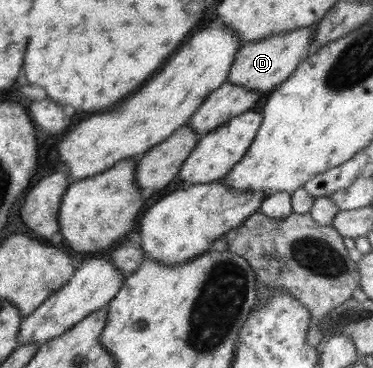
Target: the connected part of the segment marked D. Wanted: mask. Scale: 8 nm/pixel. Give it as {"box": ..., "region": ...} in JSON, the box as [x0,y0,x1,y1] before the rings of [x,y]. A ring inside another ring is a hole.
{"box":[227,25,314,95],"region":[[[313,25],[243,43],[230,67],[227,81],[244,89],[260,92],[260,95],[274,91],[292,74],[293,70],[296,70],[299,65],[298,60],[310,50],[314,33]]]}

